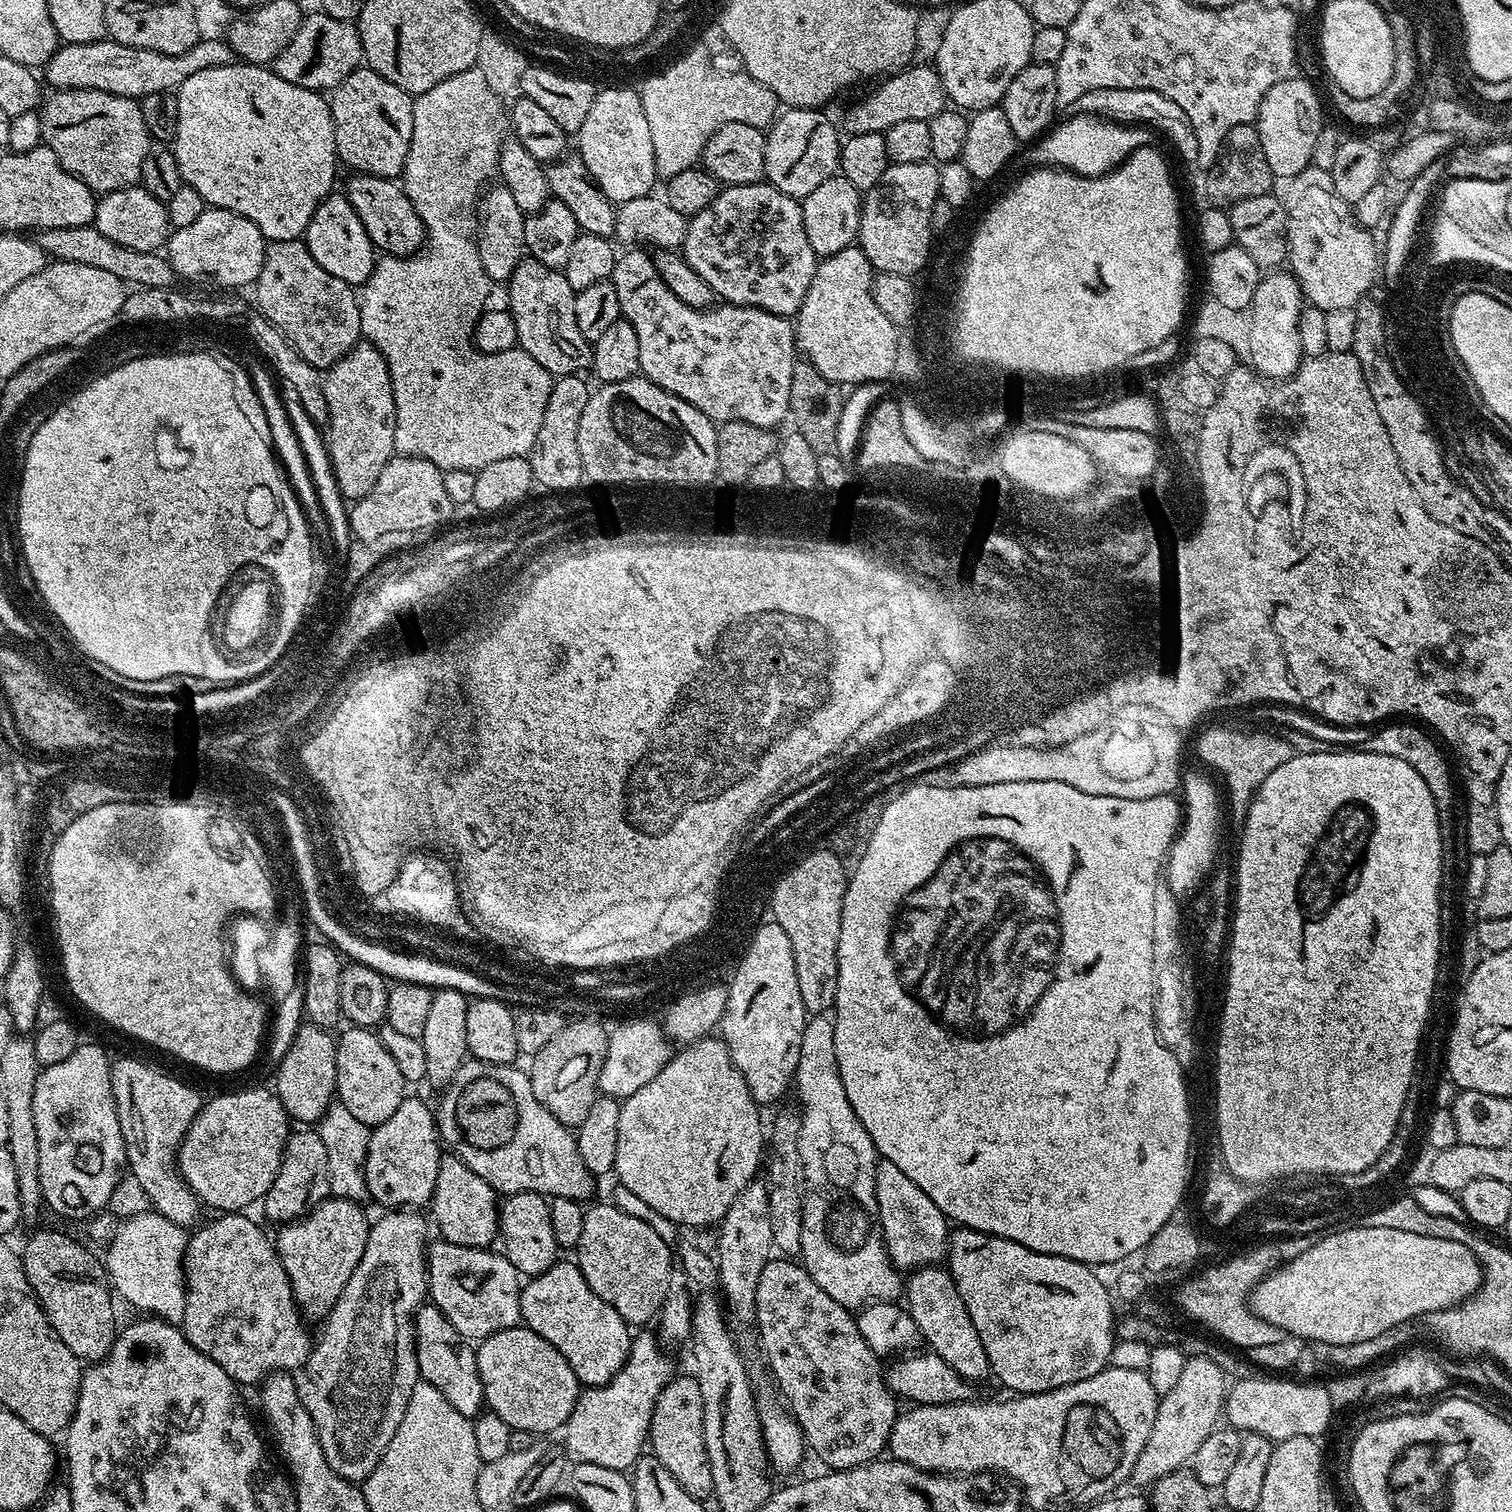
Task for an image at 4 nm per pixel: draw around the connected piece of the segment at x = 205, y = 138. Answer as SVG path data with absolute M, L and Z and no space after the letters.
M237 62L230 66L218 66L214 70L198 70L198 74L190 74L186 82L182 82L175 93L178 102L178 126L176 127L176 139L174 151L180 179L188 184L198 194L202 194L205 205L213 208L225 208L231 212L242 214L262 230L265 241L294 240L303 237L307 230L316 207L321 200L333 191L332 179L338 169L338 157L336 155L336 143L334 142L334 122L329 101L319 92L311 92L308 88L294 86L294 82L286 82L286 78L278 78L275 70L268 66Z

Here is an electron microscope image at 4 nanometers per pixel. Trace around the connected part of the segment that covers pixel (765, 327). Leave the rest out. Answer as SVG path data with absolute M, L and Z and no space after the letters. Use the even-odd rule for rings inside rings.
M628 250L628 252L623 254L622 256L622 270L624 266L624 284L622 283L622 291L620 293L620 306L622 309L622 316L623 319L628 320L634 326L634 330L638 334L638 344L640 346L640 372L643 375L647 376L649 380L654 381L655 384L661 384L663 388L667 388L668 391L676 393L678 396L684 397L686 400L692 401L692 403L696 404L700 409L707 414L711 420L717 422L727 422L730 420L737 420L738 422L746 422L747 424L754 424L758 425L760 428L766 428L769 430L775 429L777 426L783 425L785 423L786 417L789 415L790 412L790 405L792 403L792 375L794 374L794 370L796 369L796 362L798 359L798 345L796 343L796 329L794 327L793 321L786 316L775 316L774 314L770 314L769 312L762 311L761 308L742 308L739 304L730 304L727 302L721 303L719 305L720 308L720 316L708 316L712 315L709 314L707 311L695 308L694 306L688 306L686 302L682 302L682 298L678 298L678 294L674 294L674 290L670 290L670 286L666 286L666 282L660 277L658 270L656 269L656 261L650 255L647 256L647 251L644 250Z

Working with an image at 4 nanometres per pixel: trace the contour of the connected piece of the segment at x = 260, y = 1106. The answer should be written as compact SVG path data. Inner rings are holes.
M244 1088L241 1092L224 1092L205 1103L186 1130L178 1153L178 1175L205 1209L217 1208L217 1213L244 1212L252 1203L263 1201L274 1186L274 1178L284 1157L284 1143L290 1135L290 1117L275 1091L264 1088Z

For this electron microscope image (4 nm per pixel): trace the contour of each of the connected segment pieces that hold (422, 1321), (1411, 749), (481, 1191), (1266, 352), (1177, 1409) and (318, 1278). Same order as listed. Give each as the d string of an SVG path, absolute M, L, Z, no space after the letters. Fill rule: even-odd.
M428 1302L416 1311L416 1357L420 1380L434 1385L441 1394L458 1410L458 1414L469 1418L480 1416L484 1403L484 1387L478 1374L476 1348L454 1330L454 1326L436 1309L435 1304Z
M1392 722L1389 724L1392 724L1389 728L1384 728L1377 736L1369 738L1368 744L1366 744L1367 751L1381 752L1387 756L1402 758L1402 762L1414 766L1414 770L1418 770L1418 774L1422 774L1422 782L1426 782L1438 810L1440 837L1442 838L1445 857L1452 858L1456 852L1456 800L1452 797L1452 774L1454 778L1454 772L1453 769L1452 772L1448 769L1448 760L1444 757L1445 749L1436 740L1437 745L1430 737L1423 736L1415 728L1415 723Z
M455 1154L441 1155L431 1208L435 1231L437 1228L439 1235L452 1244L488 1248L491 1240L497 1239L500 1230L498 1194L490 1182L486 1182L486 1178L478 1178L478 1174L474 1174L474 1170L470 1170L470 1166L466 1166L466 1162L462 1162Z
M1272 270L1261 279L1254 290L1248 316L1248 356L1252 359L1251 371L1272 382L1287 380L1302 363L1298 342L1300 310L1305 307L1300 283L1288 270ZM1252 312L1252 313L1251 313ZM1269 376L1269 377L1268 377Z
M1187 1357L1178 1383L1159 1397L1154 1430L1150 1430L1150 1438L1146 1446L1142 1446L1142 1454L1138 1454L1138 1462L1134 1462L1131 1483L1151 1486L1166 1478L1166 1474L1191 1465L1194 1454L1198 1454L1198 1446L1202 1446L1221 1423L1225 1399L1226 1377L1222 1370L1210 1358Z
M329 1198L317 1204L312 1211L298 1220L285 1223L280 1233L275 1233L276 1253L280 1256L282 1266L292 1283L292 1293L296 1299L296 1307L303 1319L323 1321L329 1310L336 1305L342 1290L346 1290L346 1282L350 1282L350 1274L354 1274L354 1266L358 1266L358 1258L362 1258L362 1250L366 1250L366 1238L370 1227L369 1217L364 1217L361 1205L355 1200Z

